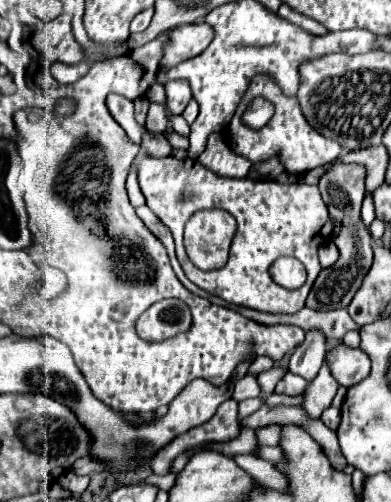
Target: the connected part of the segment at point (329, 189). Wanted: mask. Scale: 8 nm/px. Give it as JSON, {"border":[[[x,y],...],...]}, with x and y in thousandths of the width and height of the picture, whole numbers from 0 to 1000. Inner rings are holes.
{"border":[[[854,327],[824,355],[818,355],[818,382],[824,394],[839,410],[839,422],[854,438],[854,458],[849,458],[849,478],[859,482],[870,498],[870,514],[859,526],[844,534],[829,534],[818,550],[808,554],[798,582],[788,586],[783,610],[798,618],[864,618],[885,614],[895,598],[905,594],[910,578],[921,574],[931,550],[941,546],[951,518],[957,518],[957,490],[951,490],[951,470],[946,454],[926,446],[921,438],[921,414],[931,398],[931,355],[936,355],[936,335],[921,327]]]}

